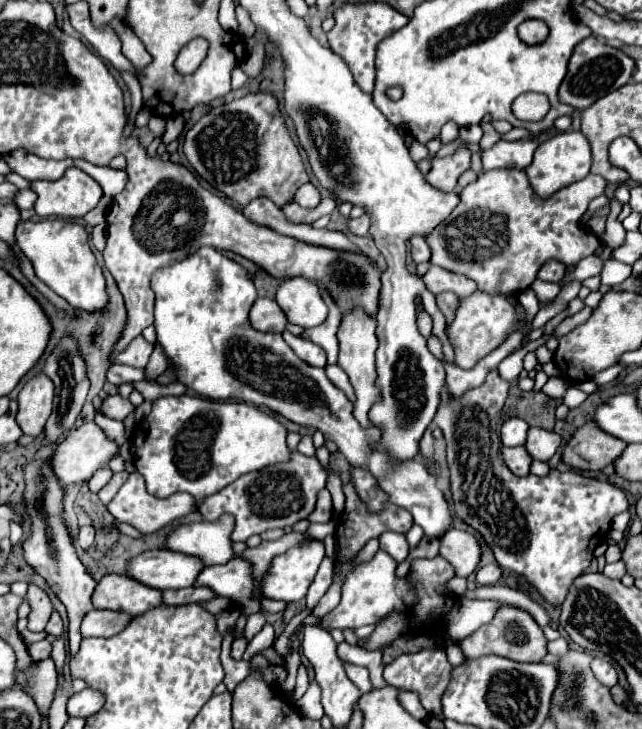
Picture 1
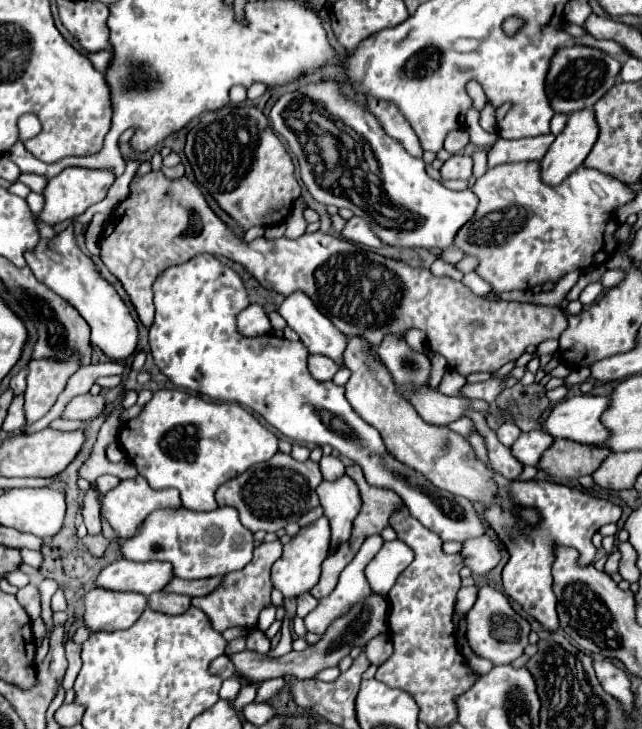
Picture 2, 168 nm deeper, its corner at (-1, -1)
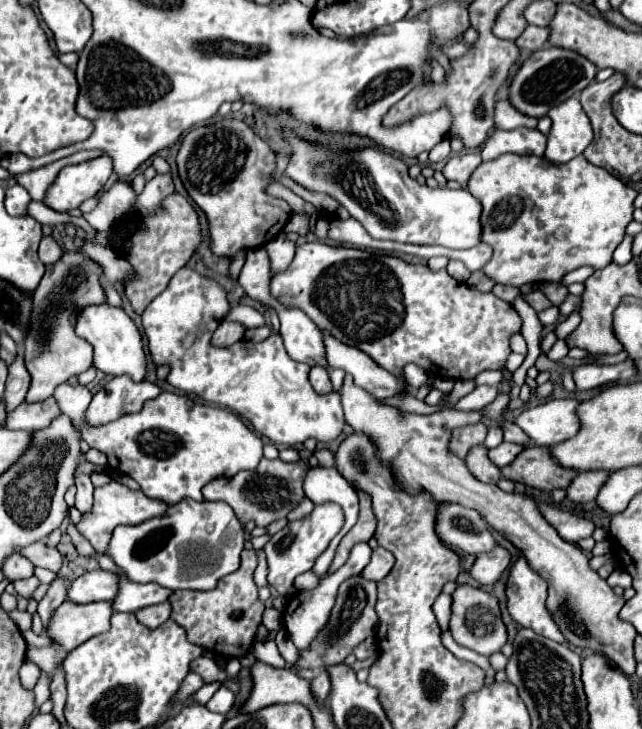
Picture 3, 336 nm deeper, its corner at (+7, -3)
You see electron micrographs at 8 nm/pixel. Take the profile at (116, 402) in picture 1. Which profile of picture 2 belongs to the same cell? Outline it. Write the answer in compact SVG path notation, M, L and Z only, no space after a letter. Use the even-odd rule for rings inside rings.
M83 394L83 396L77 396L73 398L65 412L63 412L63 418L69 418L69 420L95 420L97 416L101 414L107 414L107 400L103 396L93 396L93 394Z

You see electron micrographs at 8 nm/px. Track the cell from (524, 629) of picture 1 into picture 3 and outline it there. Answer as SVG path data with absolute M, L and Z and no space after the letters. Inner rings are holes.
M459 584L455 592L451 594L453 606L451 606L451 620L449 620L449 632L451 636L465 648L471 648L479 654L491 656L503 648L507 642L507 630L501 620L499 604L497 598L481 588L469 586L469 584Z

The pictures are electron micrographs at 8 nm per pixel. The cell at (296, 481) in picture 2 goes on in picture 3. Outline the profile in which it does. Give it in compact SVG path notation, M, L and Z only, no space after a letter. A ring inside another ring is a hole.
M261 458L255 470L247 470L247 472L243 470L231 478L217 478L209 482L203 490L203 496L205 500L227 502L241 522L253 520L257 526L267 526L273 520L285 518L305 498L303 494L305 472L307 472L307 464L301 460L289 464L279 458L277 460Z

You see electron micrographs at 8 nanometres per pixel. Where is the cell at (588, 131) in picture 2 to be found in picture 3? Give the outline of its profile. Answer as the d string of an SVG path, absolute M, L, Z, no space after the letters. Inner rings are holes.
M567 98L565 102L553 106L547 116L553 124L547 134L545 158L561 164L583 154L593 140L593 130L577 98Z

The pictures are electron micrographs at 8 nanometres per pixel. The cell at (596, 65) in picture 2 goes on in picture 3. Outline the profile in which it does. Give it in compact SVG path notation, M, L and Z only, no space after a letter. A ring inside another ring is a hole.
M555 46L535 50L515 70L511 84L507 88L507 98L511 106L519 110L521 114L541 118L549 112L551 106L557 106L557 102L563 102L565 98L571 98L579 94L585 86L589 86L595 74L597 74L597 68L587 58L581 58L579 54L573 54L571 50L555 48Z

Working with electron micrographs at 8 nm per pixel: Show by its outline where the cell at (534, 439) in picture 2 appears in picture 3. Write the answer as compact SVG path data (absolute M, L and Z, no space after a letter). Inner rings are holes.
M501 442L497 448L487 450L487 458L489 458L497 468L503 468L503 466L507 466L509 462L513 462L513 458L515 458L521 450L523 450L521 446L513 446L511 442Z

